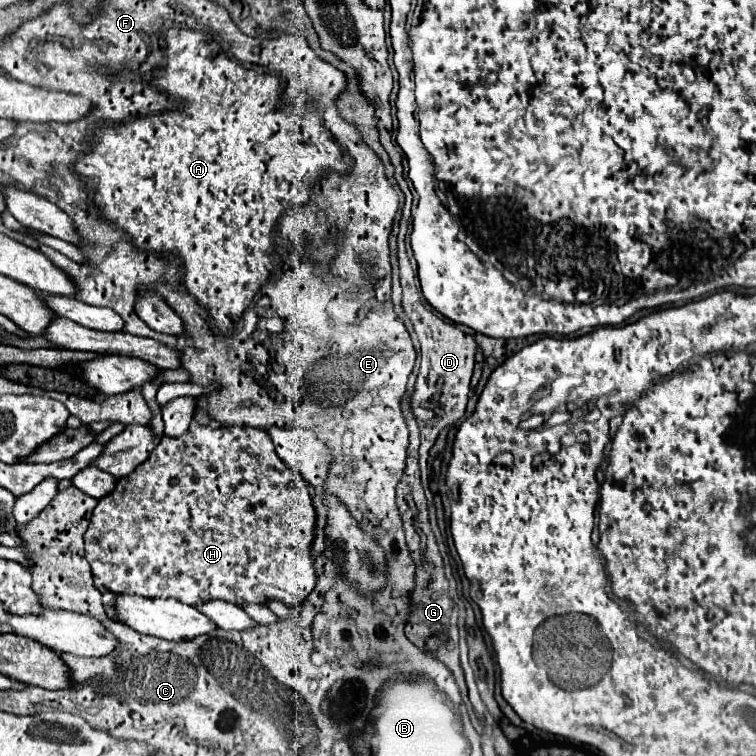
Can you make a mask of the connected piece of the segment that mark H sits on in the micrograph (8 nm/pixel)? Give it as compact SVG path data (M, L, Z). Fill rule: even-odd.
M191 424L191 428L179 436L179 438L169 438L163 436L157 448L151 452L151 456L139 464L129 476L119 478L115 490L107 496L103 496L93 510L91 524L85 532L85 556L93 568L93 574L103 582L103 586L109 592L125 592L125 594L139 594L147 598L177 598L189 606L195 606L199 602L207 600L227 600L233 604L241 602L253 602L253 604L265 604L271 598L281 600L285 606L295 608L299 606L307 594L315 586L315 568L311 560L311 542L315 538L315 508L311 502L311 490L307 482L281 458L277 458L273 442L269 434L261 428L245 428L245 426L199 426Z

